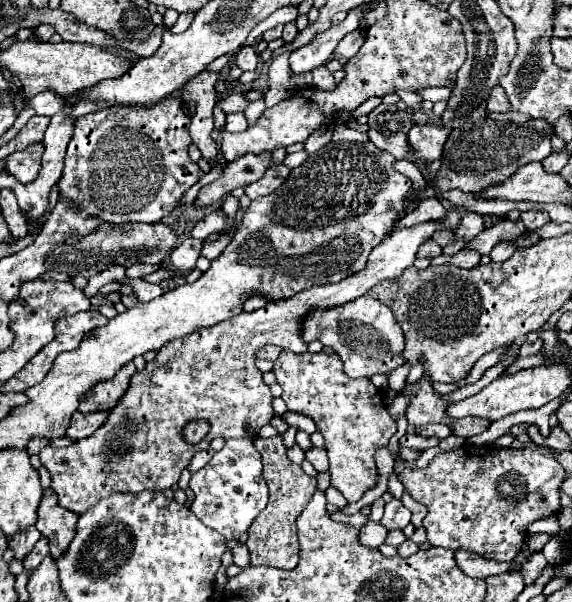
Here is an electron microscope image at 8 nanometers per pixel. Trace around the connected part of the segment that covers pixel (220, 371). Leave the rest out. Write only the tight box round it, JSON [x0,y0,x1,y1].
[40,206,470,514]

